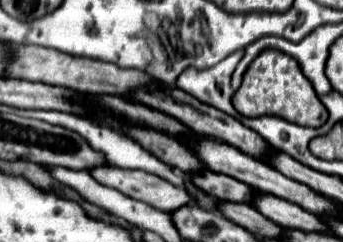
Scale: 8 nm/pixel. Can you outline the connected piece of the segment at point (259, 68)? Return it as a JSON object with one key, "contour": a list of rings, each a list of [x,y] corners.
{"contour":[[[263,50],[245,70],[239,90],[233,94],[233,106],[243,116],[279,116],[299,126],[319,128],[327,120],[327,110],[317,98],[311,82],[299,70],[295,58],[279,50]]]}

